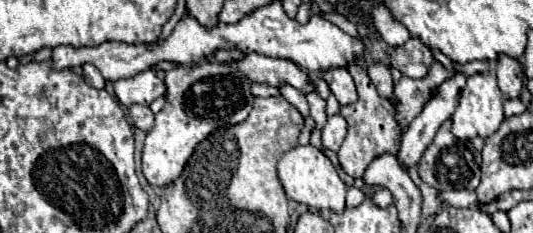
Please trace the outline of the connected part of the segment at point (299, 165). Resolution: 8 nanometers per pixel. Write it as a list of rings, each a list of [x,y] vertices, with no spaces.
[[[307,145],[307,147],[295,147],[295,149],[287,151],[277,165],[277,173],[279,173],[279,179],[281,179],[283,189],[289,199],[303,203],[317,211],[333,211],[333,213],[345,211],[347,187],[339,179],[329,157],[325,157],[317,147]]]

